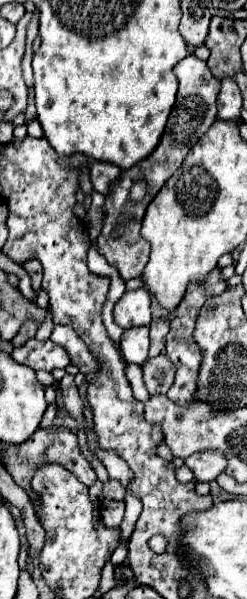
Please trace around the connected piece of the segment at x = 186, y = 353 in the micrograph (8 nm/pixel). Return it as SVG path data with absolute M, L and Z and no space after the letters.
M215 268L213 276L207 280L205 286L201 286L201 288L189 288L189 292L185 294L185 300L181 302L181 306L177 308L177 312L173 312L173 318L171 318L171 330L167 334L167 346L165 346L165 350L167 350L169 360L175 366L175 382L169 388L167 396L173 398L173 400L177 400L179 404L189 404L189 396L193 396L193 392L197 390L197 374L199 374L199 368L201 368L201 348L193 340L193 330L195 330L197 314L199 314L201 306L205 304L205 300L209 296L219 296L227 288L227 282L223 282L223 278L219 276L219 272L221 270Z

